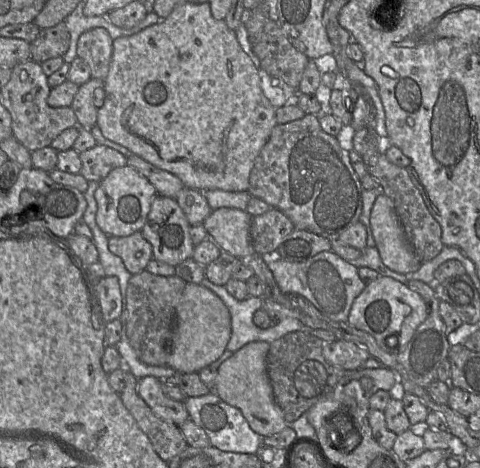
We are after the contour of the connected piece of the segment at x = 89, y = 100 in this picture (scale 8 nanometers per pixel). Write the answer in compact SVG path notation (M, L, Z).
M92 77L89 81L79 86L71 104L79 126L89 131L97 123L97 115L100 108L94 105L93 96L94 92L99 88L104 88L103 80Z

